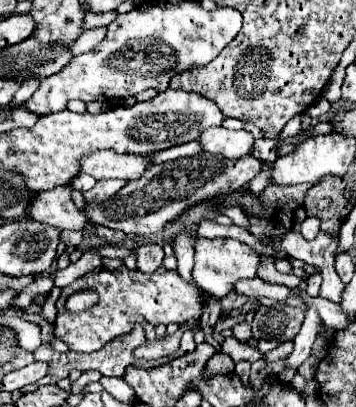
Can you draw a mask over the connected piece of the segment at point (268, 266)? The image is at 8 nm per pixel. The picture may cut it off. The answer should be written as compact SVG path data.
M262 260L258 268L258 276L266 282L278 282L278 284L288 284L288 286L298 286L300 278L282 278L282 274L274 268L272 260Z

